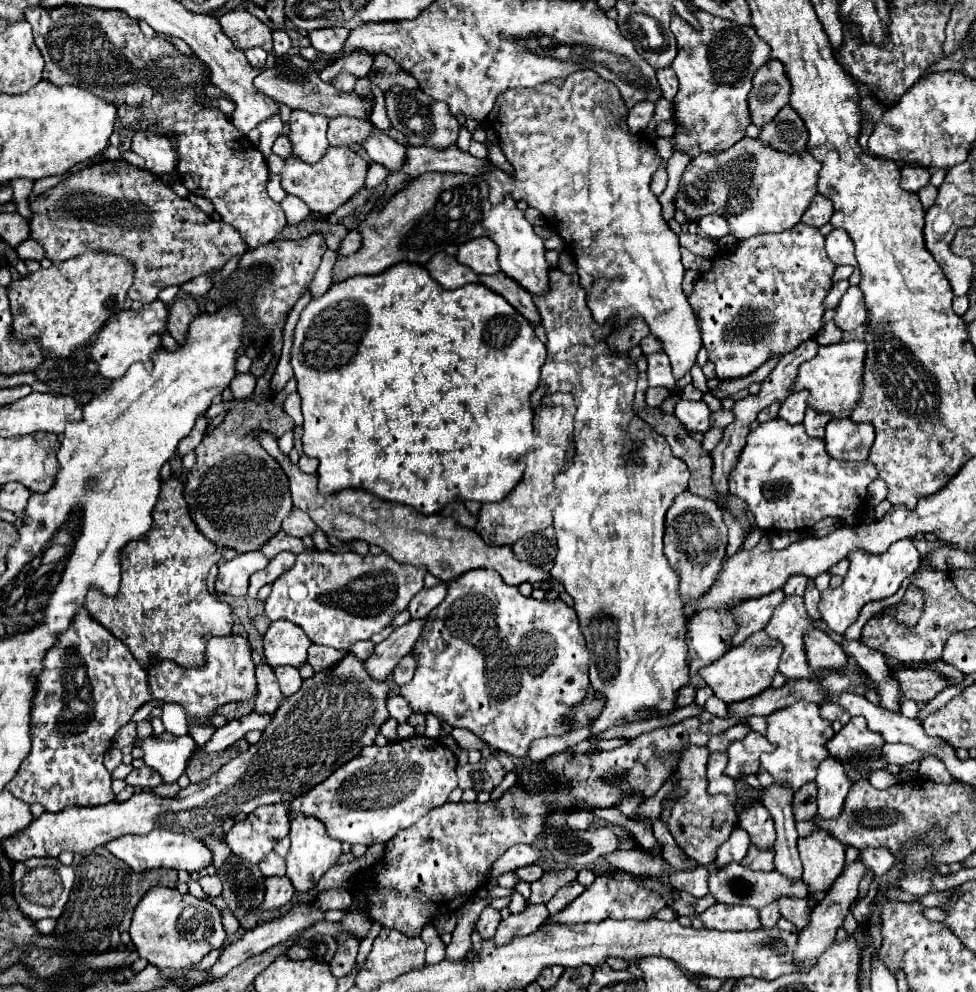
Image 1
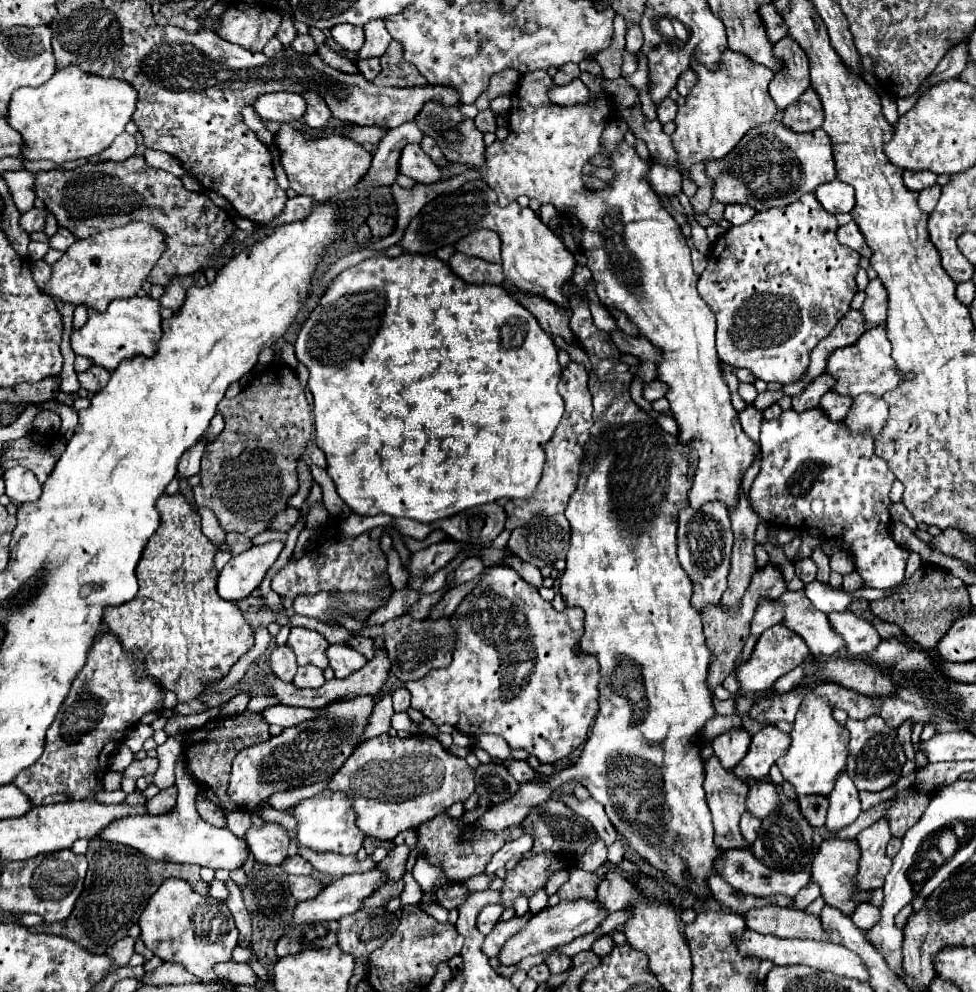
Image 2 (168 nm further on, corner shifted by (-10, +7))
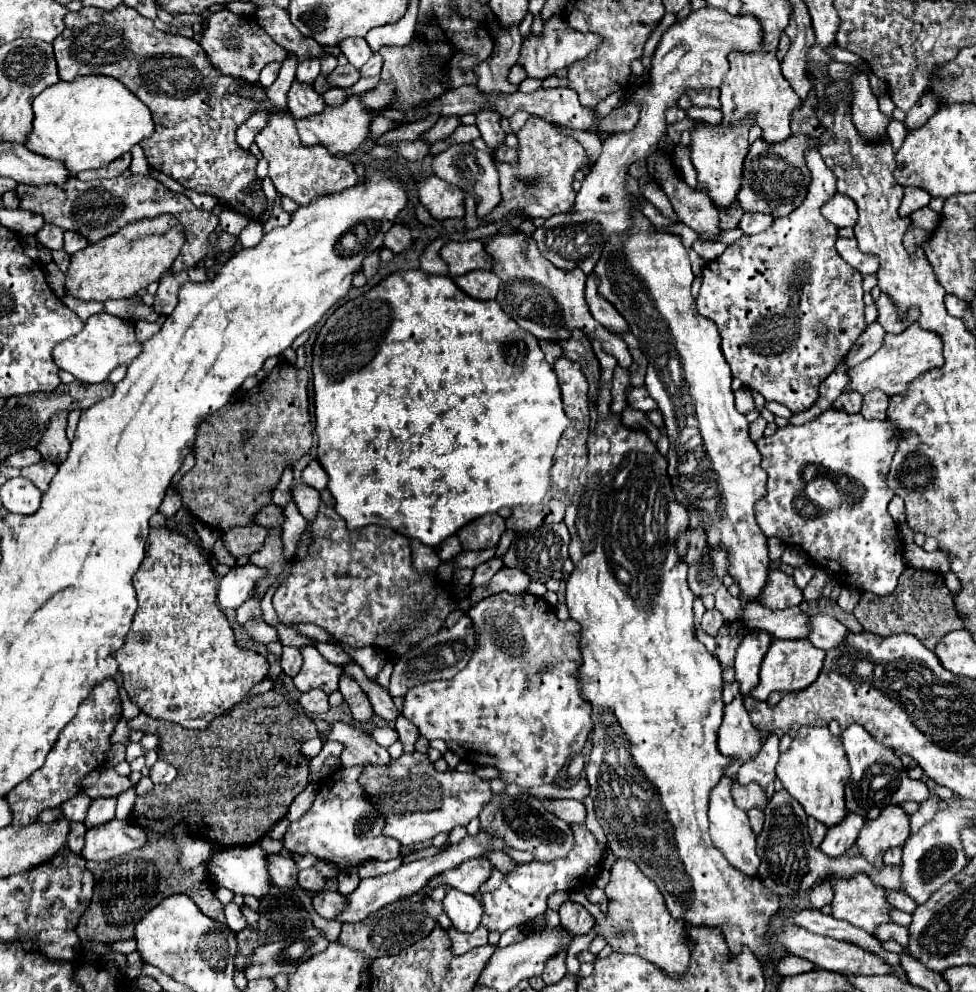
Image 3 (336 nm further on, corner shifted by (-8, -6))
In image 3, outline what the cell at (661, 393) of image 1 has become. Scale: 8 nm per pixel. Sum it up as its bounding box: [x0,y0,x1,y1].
[627,388,657,412]

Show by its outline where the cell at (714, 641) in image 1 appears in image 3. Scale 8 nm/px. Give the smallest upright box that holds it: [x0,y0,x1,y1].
[757,570,803,610]

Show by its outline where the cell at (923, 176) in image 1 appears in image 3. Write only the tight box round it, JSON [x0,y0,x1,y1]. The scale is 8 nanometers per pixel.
[899,188,931,216]

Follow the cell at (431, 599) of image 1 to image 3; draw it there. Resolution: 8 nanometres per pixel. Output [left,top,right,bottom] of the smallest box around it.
[471,558,503,588]

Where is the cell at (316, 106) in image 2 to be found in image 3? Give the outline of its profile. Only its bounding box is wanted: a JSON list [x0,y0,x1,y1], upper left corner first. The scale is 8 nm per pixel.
[287,80,325,118]

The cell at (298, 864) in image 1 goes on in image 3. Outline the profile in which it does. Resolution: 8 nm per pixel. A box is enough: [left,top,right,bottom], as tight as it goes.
[283,766,399,868]

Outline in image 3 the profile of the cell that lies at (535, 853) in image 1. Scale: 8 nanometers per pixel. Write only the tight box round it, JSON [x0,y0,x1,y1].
[427,858,493,894]

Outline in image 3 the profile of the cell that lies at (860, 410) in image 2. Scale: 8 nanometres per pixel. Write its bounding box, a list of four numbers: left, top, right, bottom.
[861,392,889,420]

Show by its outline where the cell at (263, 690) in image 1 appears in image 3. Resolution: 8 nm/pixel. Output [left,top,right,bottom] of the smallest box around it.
[281,646,301,678]

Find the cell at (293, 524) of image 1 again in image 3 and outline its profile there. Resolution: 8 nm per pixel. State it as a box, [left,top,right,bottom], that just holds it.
[221,524,269,556]

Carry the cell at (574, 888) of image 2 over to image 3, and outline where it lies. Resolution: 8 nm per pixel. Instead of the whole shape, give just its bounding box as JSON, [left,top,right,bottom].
[559,900,595,934]

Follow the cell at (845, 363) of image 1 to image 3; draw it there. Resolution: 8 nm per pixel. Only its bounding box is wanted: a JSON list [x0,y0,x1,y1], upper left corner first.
[845,322,944,396]

